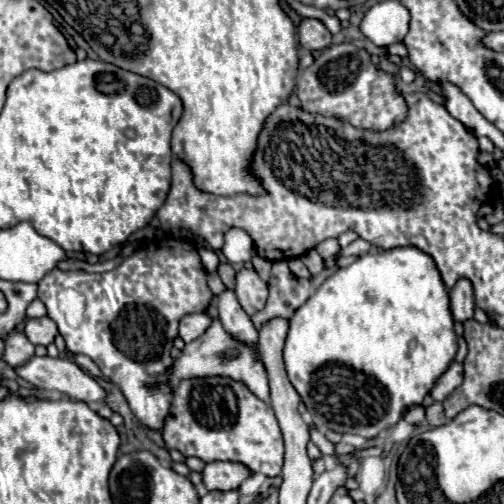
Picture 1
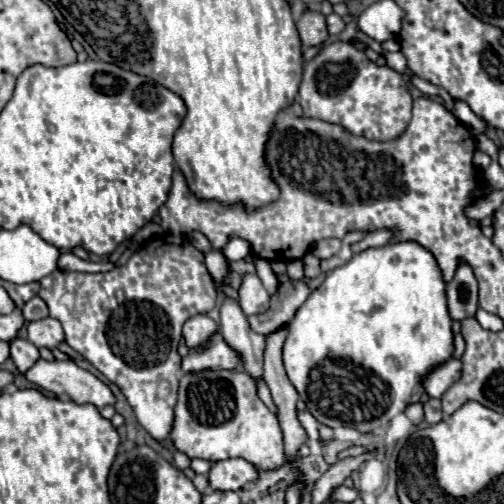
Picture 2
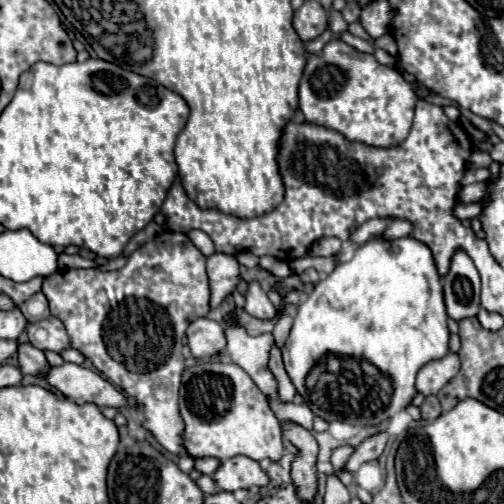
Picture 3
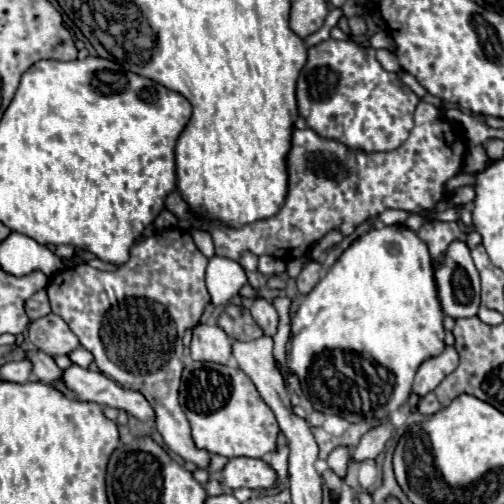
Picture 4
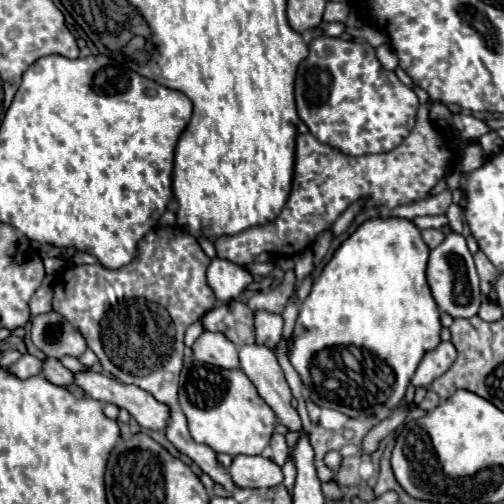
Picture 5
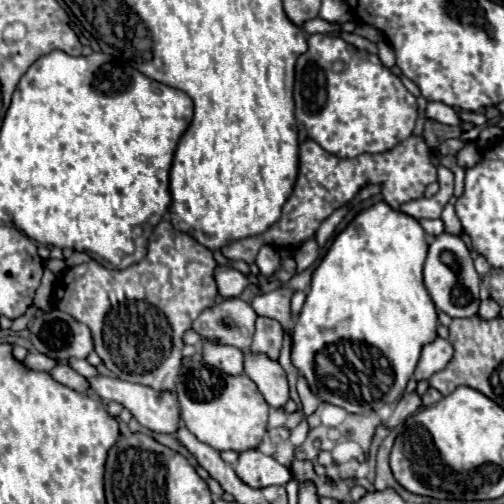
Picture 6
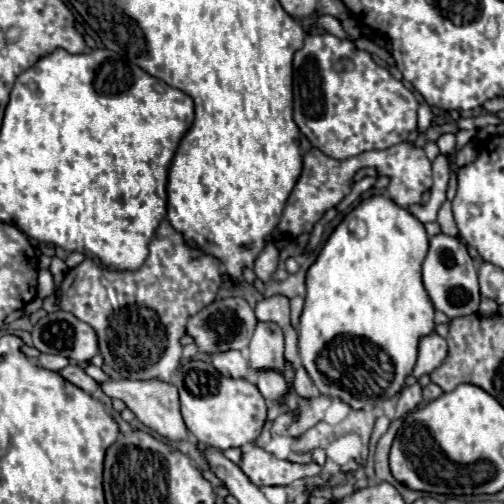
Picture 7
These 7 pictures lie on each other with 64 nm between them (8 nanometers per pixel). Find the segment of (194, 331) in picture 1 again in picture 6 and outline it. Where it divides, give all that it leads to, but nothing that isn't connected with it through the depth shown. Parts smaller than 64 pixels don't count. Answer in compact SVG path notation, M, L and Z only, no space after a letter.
M200 340L200 352L202 360L222 372L228 374L242 374L244 356L238 348L232 348L228 344L222 344L220 340Z

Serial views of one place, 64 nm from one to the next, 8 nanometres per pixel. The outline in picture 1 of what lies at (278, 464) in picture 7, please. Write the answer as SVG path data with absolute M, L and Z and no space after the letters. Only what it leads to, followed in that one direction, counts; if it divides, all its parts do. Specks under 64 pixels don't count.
M208 462L202 470L202 482L206 490L234 490L248 476L248 468L236 462Z

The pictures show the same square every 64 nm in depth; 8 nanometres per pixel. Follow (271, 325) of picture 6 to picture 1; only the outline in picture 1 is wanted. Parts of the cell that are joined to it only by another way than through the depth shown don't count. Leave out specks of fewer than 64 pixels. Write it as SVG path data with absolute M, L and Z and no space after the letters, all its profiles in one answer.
M242 268L236 272L236 288L234 288L240 306L248 316L264 308L264 300L268 298L268 286L258 276L254 268Z

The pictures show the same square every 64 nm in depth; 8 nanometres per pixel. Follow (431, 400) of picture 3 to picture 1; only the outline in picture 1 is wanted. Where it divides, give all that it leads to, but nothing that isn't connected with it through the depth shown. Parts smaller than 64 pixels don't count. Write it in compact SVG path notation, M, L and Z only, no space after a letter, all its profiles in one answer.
M434 402L430 408L426 408L426 420L432 428L436 426L444 426L448 422L448 418L444 416L444 408L440 402Z

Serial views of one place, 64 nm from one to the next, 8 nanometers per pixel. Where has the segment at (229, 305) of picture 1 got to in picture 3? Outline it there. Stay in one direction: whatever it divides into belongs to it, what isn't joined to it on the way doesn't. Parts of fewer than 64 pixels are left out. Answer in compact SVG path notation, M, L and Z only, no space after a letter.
M228 312L224 316L226 350L234 364L238 364L262 390L262 394L276 398L276 380L268 372L268 352L272 348L272 334L250 336L242 324L238 324L236 314Z

